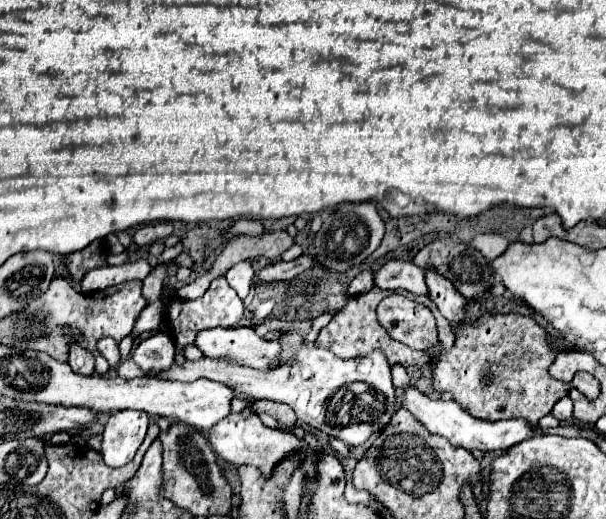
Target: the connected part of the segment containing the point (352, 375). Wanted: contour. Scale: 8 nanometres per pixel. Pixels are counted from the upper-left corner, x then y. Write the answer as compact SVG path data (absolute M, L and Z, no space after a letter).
M329 312L318 316L305 337L305 347L293 357L293 363L281 365L275 371L257 371L253 367L237 365L225 357L221 359L201 357L197 361L185 361L183 365L175 361L173 367L169 367L169 371L161 371L161 373L155 371L145 373L129 357L129 359L121 359L115 371L123 379L161 377L169 381L189 381L189 377L209 377L215 381L223 381L243 395L285 403L295 411L299 421L303 421L305 425L323 431L325 435L337 437L345 441L349 447L357 447L363 445L373 433L383 431L389 419L393 419L395 415L395 389L391 385L391 367L381 351L373 351L363 359L361 357L341 359L327 349L315 347L319 331L332 318L333 313Z

